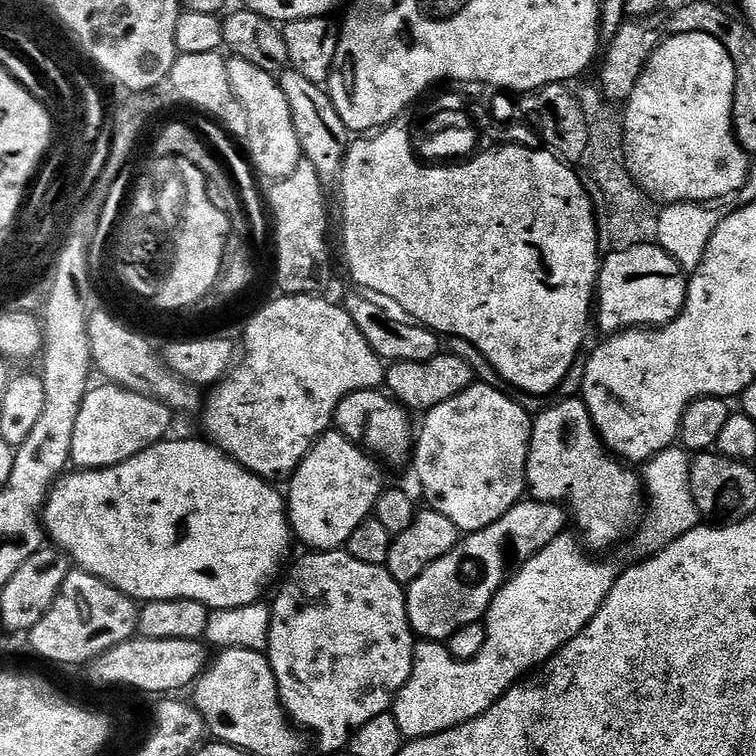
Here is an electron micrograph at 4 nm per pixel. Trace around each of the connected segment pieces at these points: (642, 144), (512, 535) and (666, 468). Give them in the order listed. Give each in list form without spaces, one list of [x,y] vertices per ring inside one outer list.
[[[684,33],[669,35],[648,59],[644,73],[638,78],[630,98],[623,105],[622,155],[630,175],[648,170],[648,160],[672,160],[680,152],[680,124],[698,124],[698,190],[686,190],[690,204],[707,205],[708,200],[723,196],[735,197],[744,189],[750,167],[749,153],[745,152],[733,135],[732,107],[734,106],[735,68],[730,54],[721,42],[710,34]]]
[[[525,498],[502,514],[498,522],[467,533],[459,544],[407,585],[408,621],[413,633],[419,639],[421,636],[424,640],[447,642],[462,626],[481,623],[492,600],[510,579],[512,560],[528,560],[558,539],[565,531],[564,512],[561,505]]]
[[[673,446],[652,457],[643,468],[642,484],[643,487],[644,484],[648,487],[648,496],[652,499],[652,513],[645,520],[643,517],[639,521],[638,531],[635,533],[636,548],[644,552],[640,554],[655,554],[685,536],[691,528],[697,527],[698,513],[694,494],[690,490],[690,456],[685,449]]]

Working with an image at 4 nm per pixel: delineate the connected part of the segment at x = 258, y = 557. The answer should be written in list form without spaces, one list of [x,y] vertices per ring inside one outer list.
[[[165,438],[159,444],[139,452],[134,458],[116,464],[112,468],[99,470],[72,470],[61,475],[48,493],[48,500],[42,509],[42,528],[57,544],[55,547],[66,554],[67,559],[81,572],[89,572],[102,582],[114,586],[137,602],[149,600],[193,600],[202,602],[209,610],[217,608],[237,608],[250,606],[261,599],[264,587],[272,580],[272,575],[280,568],[280,563],[288,556],[288,547],[294,544],[292,527],[288,525],[286,500],[254,473],[249,472],[236,460],[233,460],[215,443],[203,444],[200,440],[172,440]]]

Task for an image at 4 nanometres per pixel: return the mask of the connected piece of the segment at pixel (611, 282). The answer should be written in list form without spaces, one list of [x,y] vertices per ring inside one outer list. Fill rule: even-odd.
[[[638,248],[621,256],[605,255],[600,265],[595,323],[600,323],[604,334],[670,323],[683,310],[688,296],[685,269],[676,271],[676,267],[662,252],[652,248]]]

